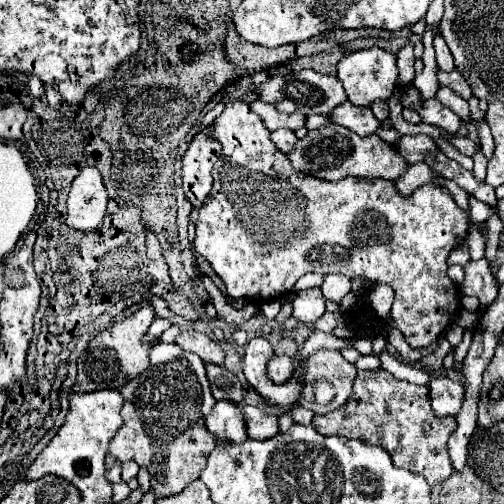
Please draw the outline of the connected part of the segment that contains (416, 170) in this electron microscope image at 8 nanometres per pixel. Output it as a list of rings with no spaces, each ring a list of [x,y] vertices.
[[[420,162],[420,164],[408,166],[406,172],[394,180],[394,186],[396,186],[396,192],[400,192],[400,196],[410,196],[416,188],[430,184],[434,176],[436,174],[424,162]]]

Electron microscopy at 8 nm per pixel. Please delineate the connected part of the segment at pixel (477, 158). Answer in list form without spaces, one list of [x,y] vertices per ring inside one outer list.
[[[482,152],[474,154],[474,156],[472,156],[472,160],[474,160],[474,170],[472,170],[474,178],[476,178],[478,182],[484,182],[484,176],[486,176],[486,164],[488,164],[488,160],[484,158],[484,154],[482,154]]]

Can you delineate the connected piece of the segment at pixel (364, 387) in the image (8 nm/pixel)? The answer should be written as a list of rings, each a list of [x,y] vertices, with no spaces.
[[[358,370],[354,380],[354,390],[348,402],[332,412],[326,414],[314,414],[312,426],[324,434],[324,436],[344,436],[344,438],[356,438],[370,442],[372,446],[382,446],[390,456],[396,468],[406,468],[410,472],[422,474],[430,486],[444,482],[452,474],[452,462],[448,460],[448,436],[452,434],[452,428],[456,428],[456,420],[452,416],[436,416],[436,412],[430,406],[430,394],[428,386],[416,386],[404,380],[396,380],[386,370]]]

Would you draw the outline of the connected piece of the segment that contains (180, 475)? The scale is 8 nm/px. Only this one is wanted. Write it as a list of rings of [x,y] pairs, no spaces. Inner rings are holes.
[[[158,342],[150,348],[148,358],[150,358],[150,366],[142,374],[134,376],[132,380],[124,382],[124,386],[118,388],[118,392],[124,398],[124,406],[120,410],[124,424],[110,440],[108,452],[120,462],[134,460],[138,466],[144,466],[152,476],[150,484],[156,498],[166,498],[166,496],[180,494],[192,480],[200,476],[212,448],[216,446],[214,436],[208,434],[206,430],[206,412],[214,408],[216,400],[210,392],[206,366],[200,360],[200,356],[182,350],[178,344]]]

